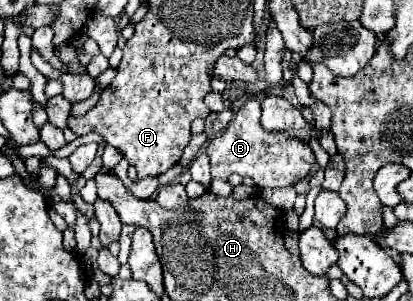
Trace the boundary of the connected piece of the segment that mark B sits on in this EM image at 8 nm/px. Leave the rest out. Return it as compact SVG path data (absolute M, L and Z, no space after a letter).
M249 98L235 112L227 130L223 130L223 134L219 134L209 142L207 156L211 160L211 176L223 180L229 174L249 176L253 178L257 188L281 188L295 184L305 176L311 176L315 164L315 154L311 152L311 146L299 142L289 134L265 132L259 124L259 116L261 116L259 100Z

